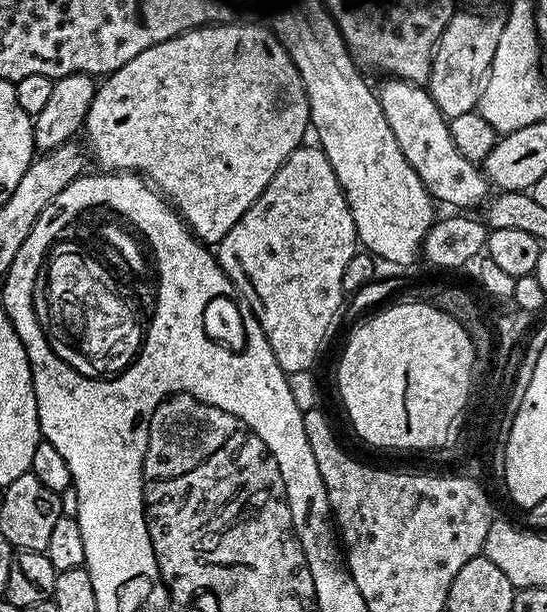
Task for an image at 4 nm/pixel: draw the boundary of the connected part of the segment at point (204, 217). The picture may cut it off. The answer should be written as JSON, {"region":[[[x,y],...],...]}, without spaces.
{"region":[[[236,21],[234,23],[216,23],[214,25],[208,25],[206,27],[196,27],[193,31],[186,31],[181,33],[177,37],[173,37],[169,41],[164,43],[158,43],[153,45],[149,49],[145,49],[145,53],[137,53],[137,57],[133,57],[133,61],[129,61],[125,65],[121,65],[121,69],[117,69],[112,75],[106,76],[98,84],[95,96],[93,97],[93,105],[89,105],[89,113],[87,114],[87,122],[85,124],[85,138],[86,146],[89,148],[90,154],[99,158],[99,163],[104,172],[107,173],[138,173],[142,178],[150,181],[157,188],[160,195],[171,204],[174,210],[178,211],[183,222],[186,223],[187,228],[190,229],[191,234],[204,245],[217,245],[225,237],[225,233],[229,233],[229,229],[233,229],[233,225],[237,225],[237,221],[241,221],[241,217],[245,213],[245,209],[249,209],[257,201],[257,197],[261,197],[261,193],[265,189],[265,185],[269,185],[269,181],[273,181],[273,177],[277,173],[277,169],[281,169],[281,165],[285,162],[290,155],[301,146],[304,142],[303,139],[309,135],[309,128],[311,127],[311,106],[307,100],[307,94],[305,93],[305,85],[301,81],[301,77],[297,73],[297,65],[293,65],[293,61],[289,57],[289,53],[283,47],[283,42],[279,40],[278,35],[274,30],[262,27],[259,23],[243,23],[247,21]]]}

